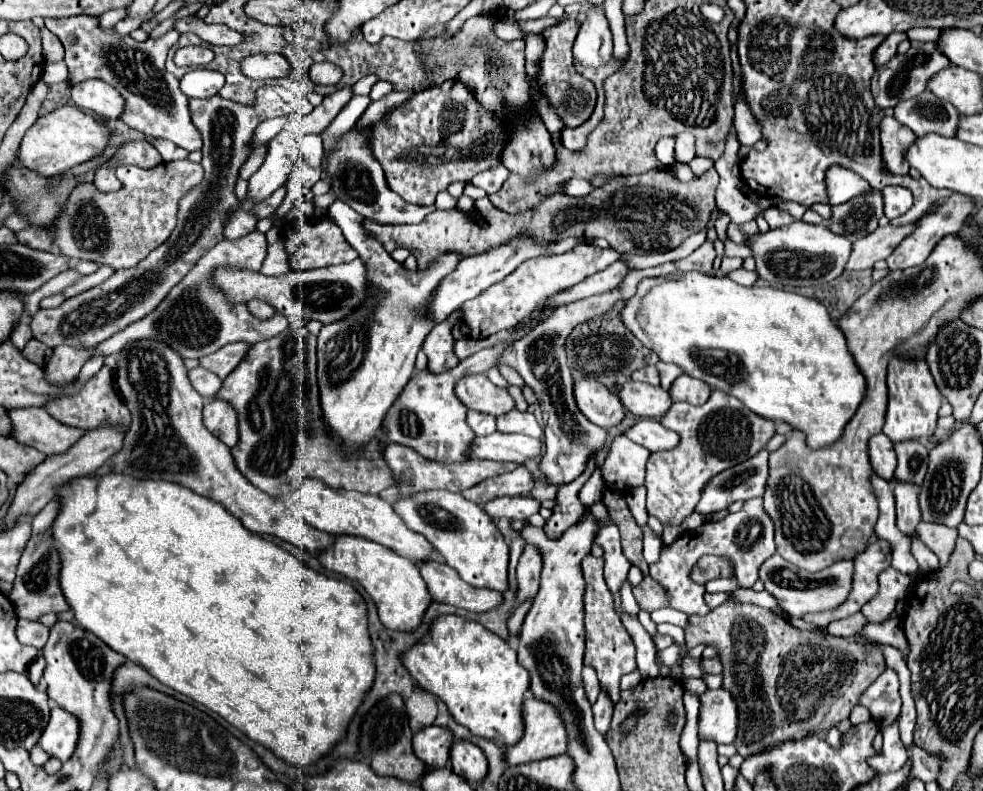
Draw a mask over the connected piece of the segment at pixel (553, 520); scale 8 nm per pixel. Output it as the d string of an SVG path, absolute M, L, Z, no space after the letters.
M591 458L587 464L585 474L581 474L581 478L573 480L567 486L561 486L559 494L557 494L557 506L553 508L553 516L547 520L545 532L549 538L559 538L563 534L563 530L567 530L567 526L573 526L581 514L583 514L583 504L579 502L579 490L581 486L587 482L587 478L593 474L595 470L595 460Z

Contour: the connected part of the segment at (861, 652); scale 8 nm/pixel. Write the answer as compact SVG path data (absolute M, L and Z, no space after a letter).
M725 602L711 610L709 616L689 618L685 630L685 644L691 649L701 642L715 646L723 662L723 688L727 688L739 706L739 732L735 738L737 752L747 758L771 744L793 740L797 734L805 736L819 732L819 728L833 728L833 724L849 718L851 708L859 702L859 696L877 680L885 670L881 652L861 636L835 638L831 634L813 634L793 628L783 616L773 614L767 608L753 604Z

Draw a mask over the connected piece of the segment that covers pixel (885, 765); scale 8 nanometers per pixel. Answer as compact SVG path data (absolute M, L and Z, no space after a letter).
M897 722L881 728L881 734L883 734L883 750L881 750L881 754L875 754L869 760L869 764L877 772L897 772L905 766L905 762L909 758L903 742L899 740Z

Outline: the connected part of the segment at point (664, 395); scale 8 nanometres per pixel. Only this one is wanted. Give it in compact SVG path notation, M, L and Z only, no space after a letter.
M629 380L623 386L619 396L629 412L651 420L661 420L673 404L671 394L661 386L651 386L651 384L633 382L633 380Z

